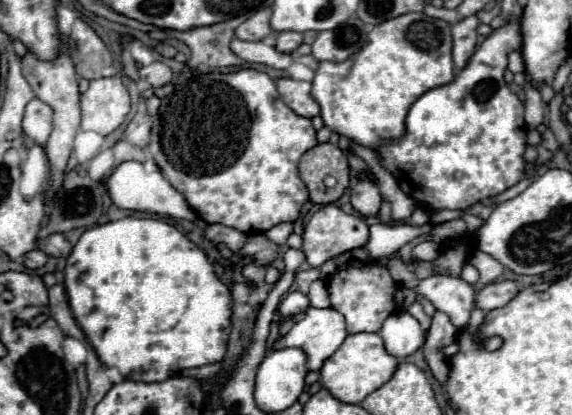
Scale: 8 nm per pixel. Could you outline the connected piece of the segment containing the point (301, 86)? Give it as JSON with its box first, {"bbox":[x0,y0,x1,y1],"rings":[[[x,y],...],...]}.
{"bbox":[276,77,320,117],"rings":[[[290,77],[278,79],[276,81],[278,93],[282,97],[282,101],[300,117],[316,117],[320,115],[320,105],[312,99],[312,83],[308,81],[294,81]]]}

